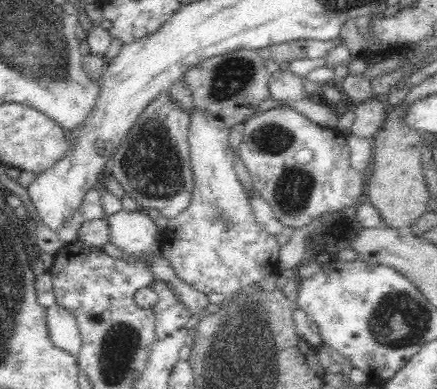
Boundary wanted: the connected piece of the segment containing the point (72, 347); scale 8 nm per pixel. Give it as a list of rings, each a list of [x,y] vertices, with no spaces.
[[[56,302],[48,309],[46,324],[52,344],[77,358],[81,349],[81,334],[76,326],[76,319],[64,307]]]

